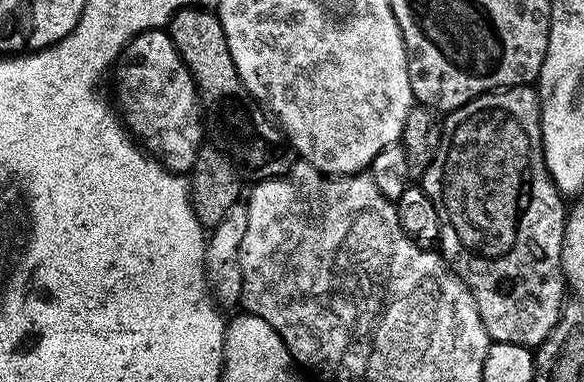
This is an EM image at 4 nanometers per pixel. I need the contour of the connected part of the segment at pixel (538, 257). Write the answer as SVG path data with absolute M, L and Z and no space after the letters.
M532 85L511 86L504 90L494 90L480 94L478 98L470 100L471 112L475 112L479 108L485 108L485 106L495 106L495 104L509 108L509 102L513 102L513 104L531 102L529 108L525 110L529 114L529 120L523 124L525 130L527 130L529 150L527 150L527 158L525 158L525 164L523 164L521 174L519 174L517 194L515 194L515 204L523 204L521 216L525 216L523 224L521 224L519 242L511 244L505 252L499 252L497 256L479 256L479 250L469 250L469 244L457 244L461 234L457 232L457 228L453 224L453 218L443 216L443 214L447 214L447 212L443 212L445 210L443 206L434 206L440 226L439 253L449 263L450 270L472 292L477 311L481 317L481 323L490 339L497 342L514 342L524 346L544 348L553 339L553 329L561 315L561 308L567 301L567 295L565 295L565 290L567 294L567 279L564 270L561 268L561 251L565 249L567 206L561 203L563 195L558 190L557 185L554 184L552 176L549 175L549 169L545 167L545 148L541 143L541 96Z

